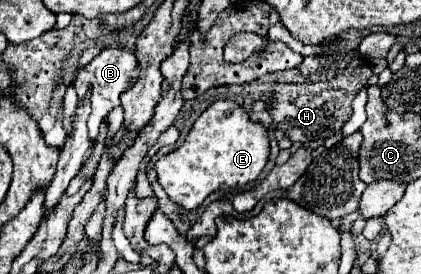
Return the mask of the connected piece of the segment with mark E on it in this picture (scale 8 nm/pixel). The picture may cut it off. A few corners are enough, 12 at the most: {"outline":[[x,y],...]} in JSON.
{"outline":[[215,101],[157,159],[169,199],[195,211],[259,177],[269,139]]}

